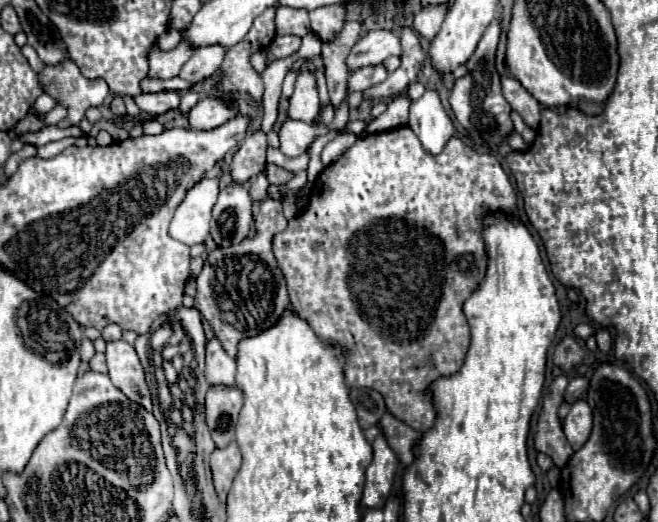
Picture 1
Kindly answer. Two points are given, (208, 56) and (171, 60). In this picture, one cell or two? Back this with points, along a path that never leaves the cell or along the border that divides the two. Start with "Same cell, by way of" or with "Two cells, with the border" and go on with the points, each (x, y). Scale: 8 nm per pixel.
Two cells, with the border (179, 76), (179, 72), (182, 70), (182, 67), (187, 63), (187, 60), (190, 59), (192, 53), (195, 50)

